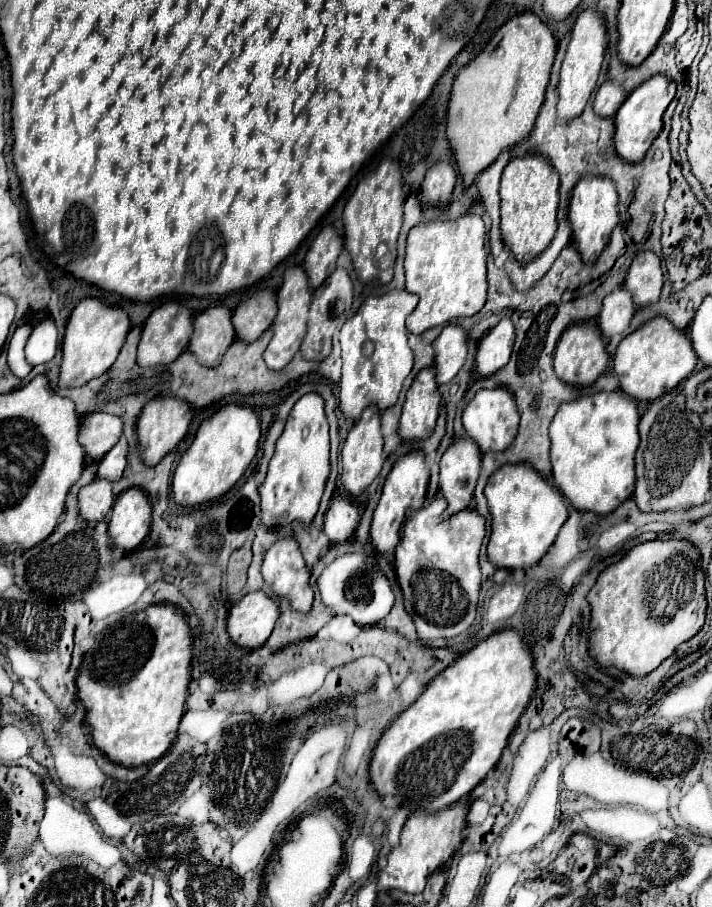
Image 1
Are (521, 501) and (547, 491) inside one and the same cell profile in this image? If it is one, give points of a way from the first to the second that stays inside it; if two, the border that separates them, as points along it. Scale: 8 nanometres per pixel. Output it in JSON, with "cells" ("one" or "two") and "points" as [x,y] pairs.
{"cells":"one","points":[[540,488]]}

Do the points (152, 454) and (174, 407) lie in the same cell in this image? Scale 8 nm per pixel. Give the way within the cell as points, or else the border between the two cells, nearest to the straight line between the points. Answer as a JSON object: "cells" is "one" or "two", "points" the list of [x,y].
{"cells":"one","points":[[159,447]]}

